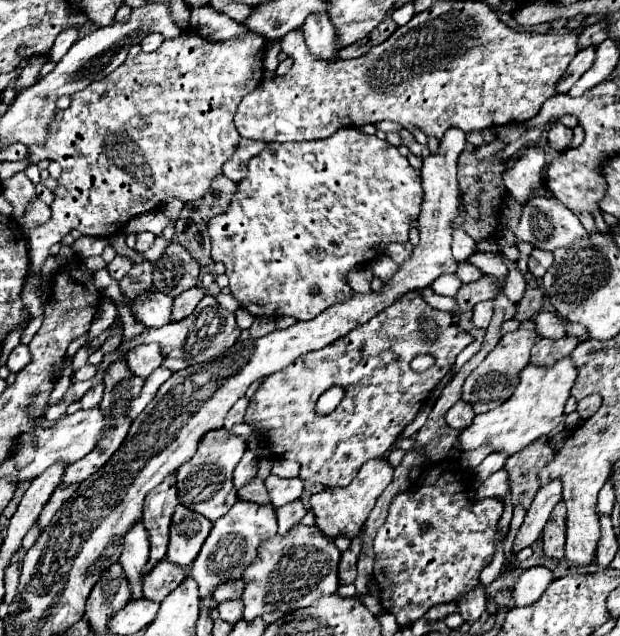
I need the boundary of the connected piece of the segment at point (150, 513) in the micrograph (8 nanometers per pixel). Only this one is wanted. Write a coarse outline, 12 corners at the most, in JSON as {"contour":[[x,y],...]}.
{"contour":[[174,475],[146,495],[142,523],[150,537],[150,563],[166,555],[176,505]]}

